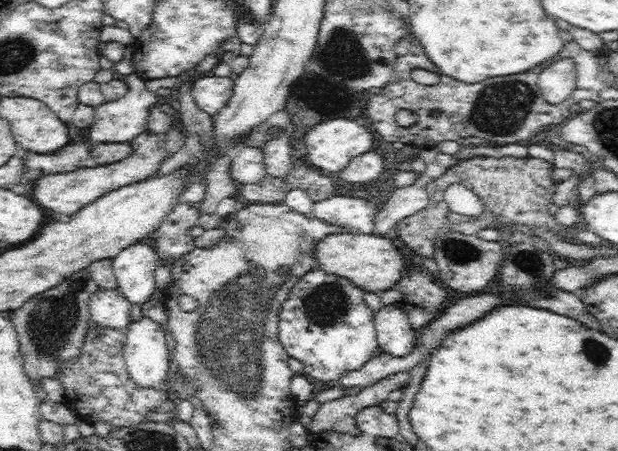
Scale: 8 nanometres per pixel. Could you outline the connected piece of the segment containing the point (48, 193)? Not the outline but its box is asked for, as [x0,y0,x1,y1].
[29,124,185,217]

